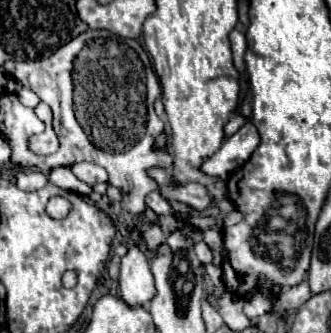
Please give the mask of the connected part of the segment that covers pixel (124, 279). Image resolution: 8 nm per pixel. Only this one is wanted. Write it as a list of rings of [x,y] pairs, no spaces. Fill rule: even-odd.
[[[131,230],[129,252],[121,260],[119,292],[121,292],[121,300],[129,306],[145,306],[157,294],[153,284],[153,274],[149,270],[149,262],[139,248],[137,230]]]

